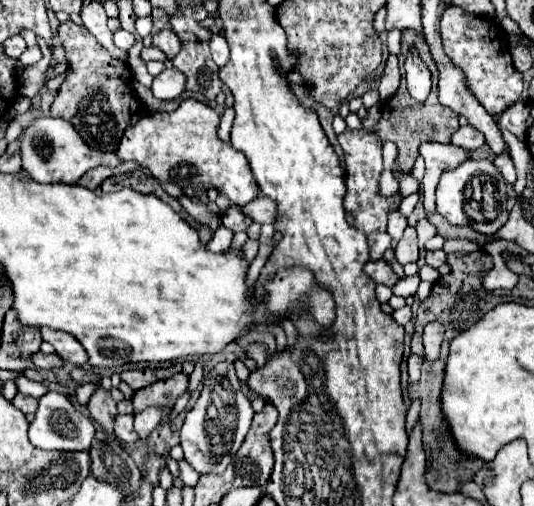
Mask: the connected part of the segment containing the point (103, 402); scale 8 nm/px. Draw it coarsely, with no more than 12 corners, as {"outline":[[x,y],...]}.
{"outline":[[97,385],[87,405],[89,415],[113,433],[117,403]]}

